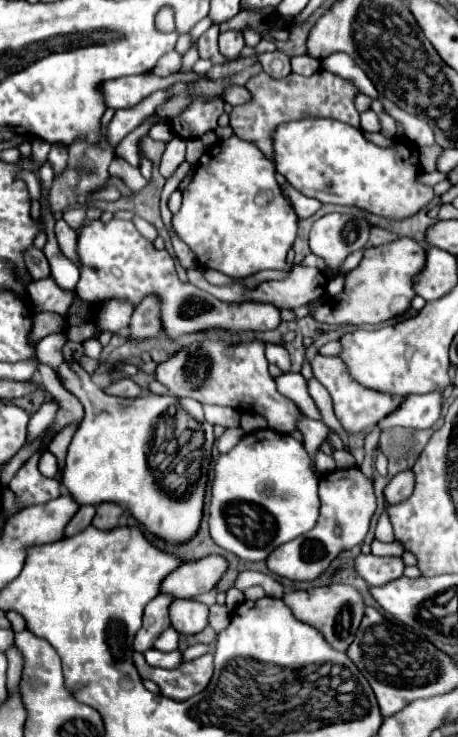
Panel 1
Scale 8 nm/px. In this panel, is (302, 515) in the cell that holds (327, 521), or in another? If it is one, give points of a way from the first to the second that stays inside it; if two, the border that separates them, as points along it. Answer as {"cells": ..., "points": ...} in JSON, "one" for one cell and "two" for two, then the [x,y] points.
{"cells":"two","points":[[265,561],[276,548],[295,540],[298,536],[304,535],[316,525],[320,509],[318,498],[320,476]]}

